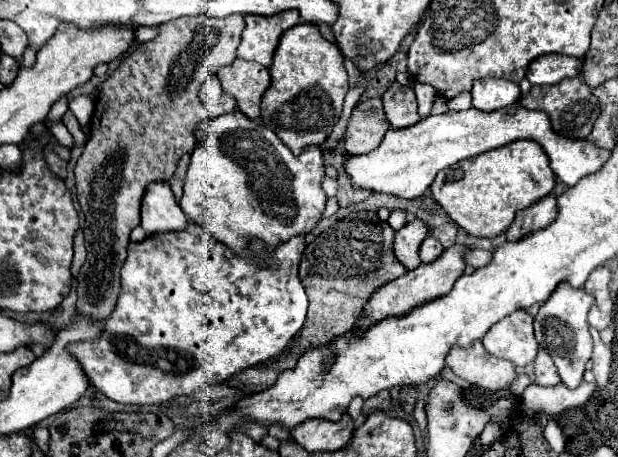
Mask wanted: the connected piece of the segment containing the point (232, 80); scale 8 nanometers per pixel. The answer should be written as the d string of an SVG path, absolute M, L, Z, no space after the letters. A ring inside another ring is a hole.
M234 60L234 64L218 70L218 80L224 92L232 94L238 110L248 118L260 118L260 102L270 84L270 70L258 62Z

